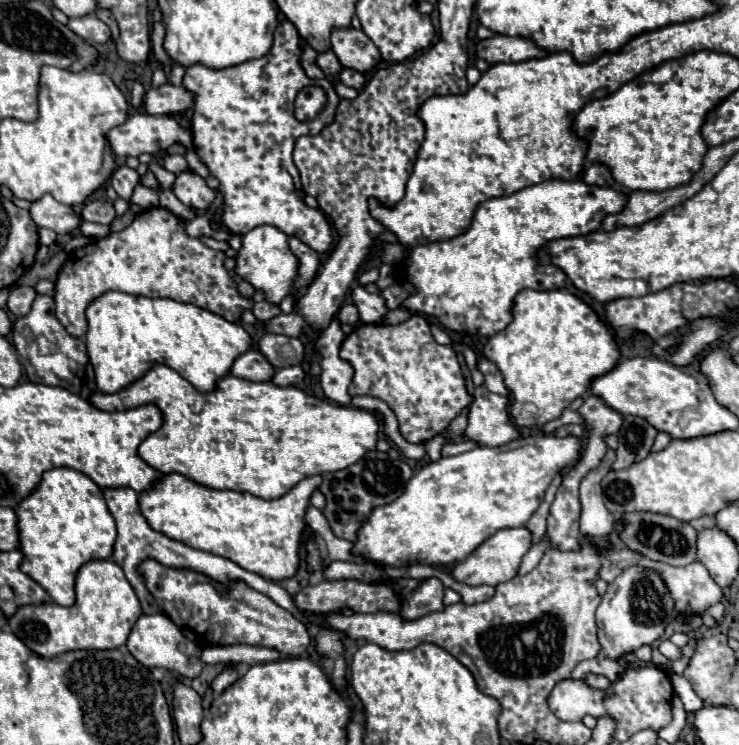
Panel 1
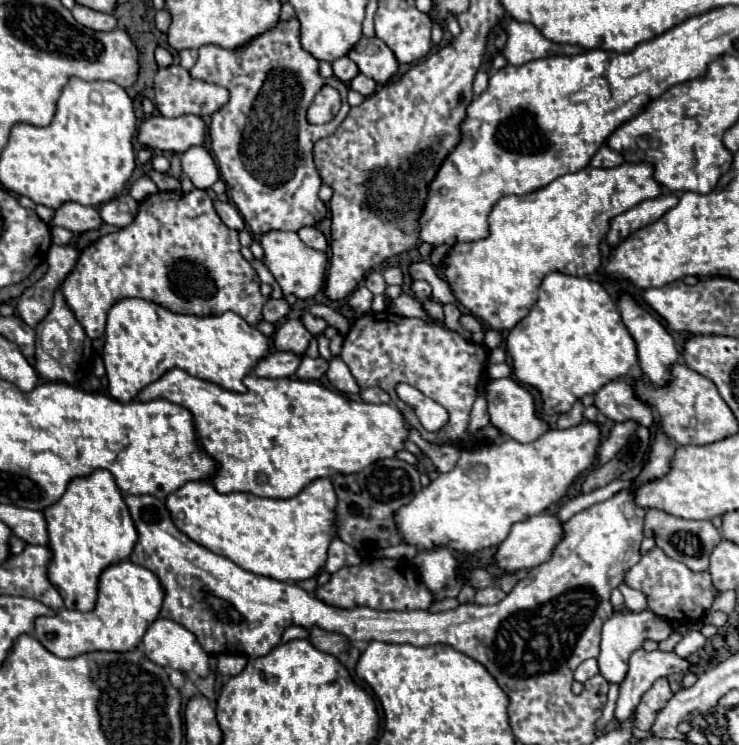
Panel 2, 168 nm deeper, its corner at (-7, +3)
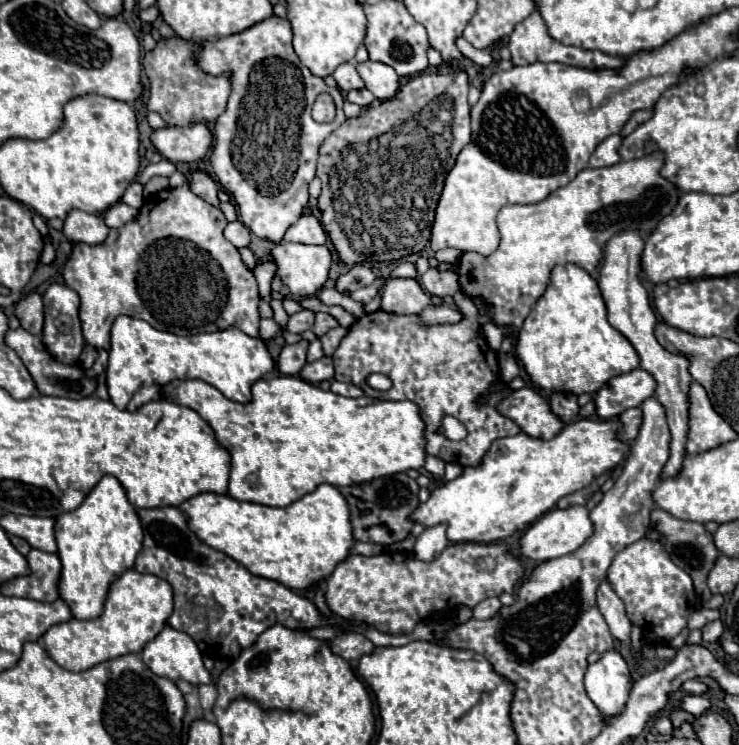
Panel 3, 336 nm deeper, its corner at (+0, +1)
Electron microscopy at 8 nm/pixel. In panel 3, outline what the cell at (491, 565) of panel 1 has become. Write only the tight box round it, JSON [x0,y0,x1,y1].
[520,505,594,561]

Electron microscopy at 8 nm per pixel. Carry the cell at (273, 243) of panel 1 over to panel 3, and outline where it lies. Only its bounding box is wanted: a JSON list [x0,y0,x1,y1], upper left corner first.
[272,241,332,299]

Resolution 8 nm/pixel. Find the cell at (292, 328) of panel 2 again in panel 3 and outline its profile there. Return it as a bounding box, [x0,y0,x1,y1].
[288,309,314,333]

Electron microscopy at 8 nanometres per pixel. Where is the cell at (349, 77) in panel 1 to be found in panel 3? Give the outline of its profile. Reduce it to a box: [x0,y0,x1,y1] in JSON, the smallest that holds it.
[346,89,374,107]

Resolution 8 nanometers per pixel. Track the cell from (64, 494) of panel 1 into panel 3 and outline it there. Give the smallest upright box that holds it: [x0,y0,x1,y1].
[56,475,144,619]

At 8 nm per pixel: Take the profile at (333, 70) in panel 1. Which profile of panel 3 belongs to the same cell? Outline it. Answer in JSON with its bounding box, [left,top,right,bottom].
[334,61,364,91]

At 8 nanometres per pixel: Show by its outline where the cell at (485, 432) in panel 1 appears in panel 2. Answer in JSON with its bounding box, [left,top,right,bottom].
[484,379,549,443]

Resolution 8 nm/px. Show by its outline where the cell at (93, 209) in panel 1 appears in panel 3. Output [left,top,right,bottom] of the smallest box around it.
[104,203,138,227]

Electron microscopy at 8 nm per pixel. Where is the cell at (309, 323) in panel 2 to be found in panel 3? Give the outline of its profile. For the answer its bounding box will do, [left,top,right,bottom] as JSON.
[312,313,338,337]

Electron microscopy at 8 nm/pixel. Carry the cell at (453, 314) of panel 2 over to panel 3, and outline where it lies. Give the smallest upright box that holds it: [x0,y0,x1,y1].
[420,269,460,297]

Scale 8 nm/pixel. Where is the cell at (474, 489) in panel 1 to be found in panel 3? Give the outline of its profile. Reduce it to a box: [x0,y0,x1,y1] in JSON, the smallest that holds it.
[412,419,630,543]

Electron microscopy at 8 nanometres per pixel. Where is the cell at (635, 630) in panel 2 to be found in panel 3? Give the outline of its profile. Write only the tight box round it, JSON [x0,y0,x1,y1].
[584,649,630,723]

